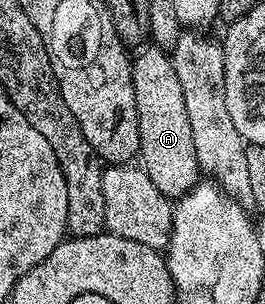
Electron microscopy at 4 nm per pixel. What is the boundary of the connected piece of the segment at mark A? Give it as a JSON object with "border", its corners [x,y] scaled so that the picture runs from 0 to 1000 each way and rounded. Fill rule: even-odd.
{"border":[[[532,155],[513,164],[494,201],[502,230],[502,283],[509,286],[509,365],[525,391],[525,507],[528,539],[551,576],[600,615],[600,628],[642,655],[675,655],[743,612],[762,579],[758,539],[736,510],[736,457],[721,457],[721,401],[706,395],[706,349],[691,326],[691,286],[675,273],[675,247],[660,247],[649,184],[626,164],[589,155]]]}

